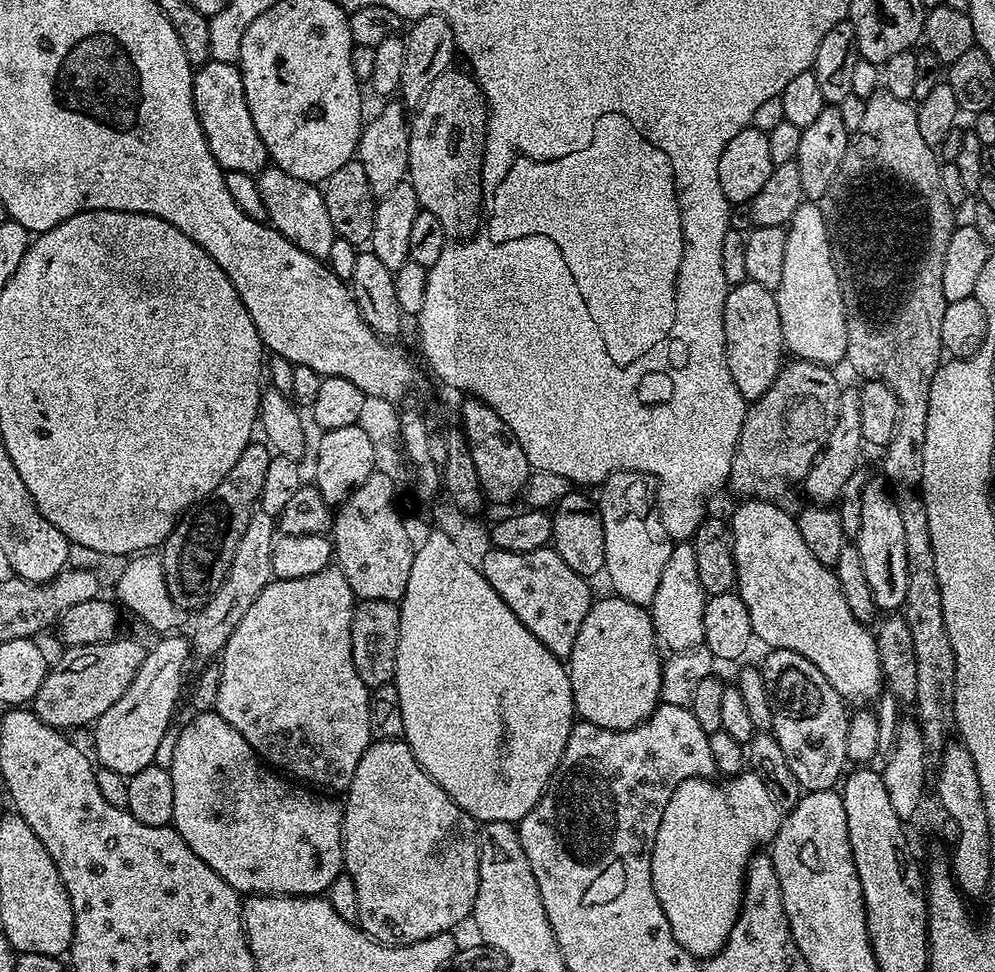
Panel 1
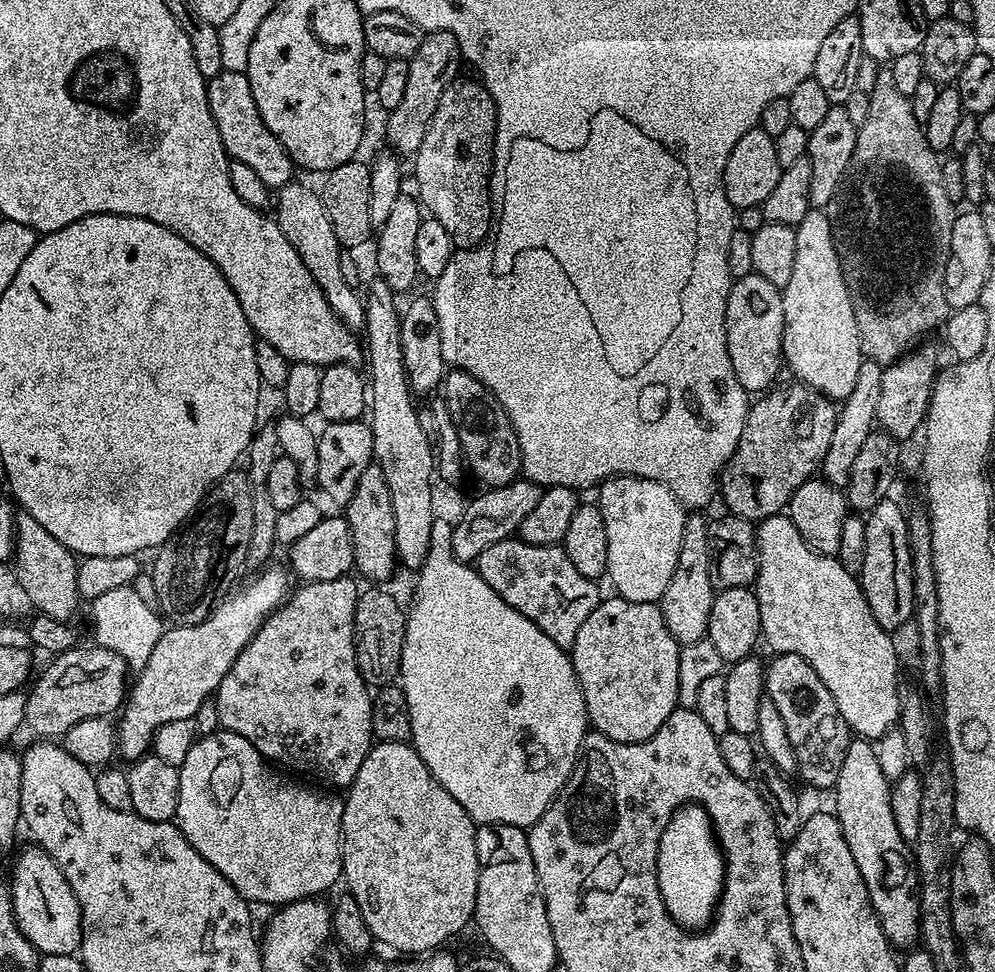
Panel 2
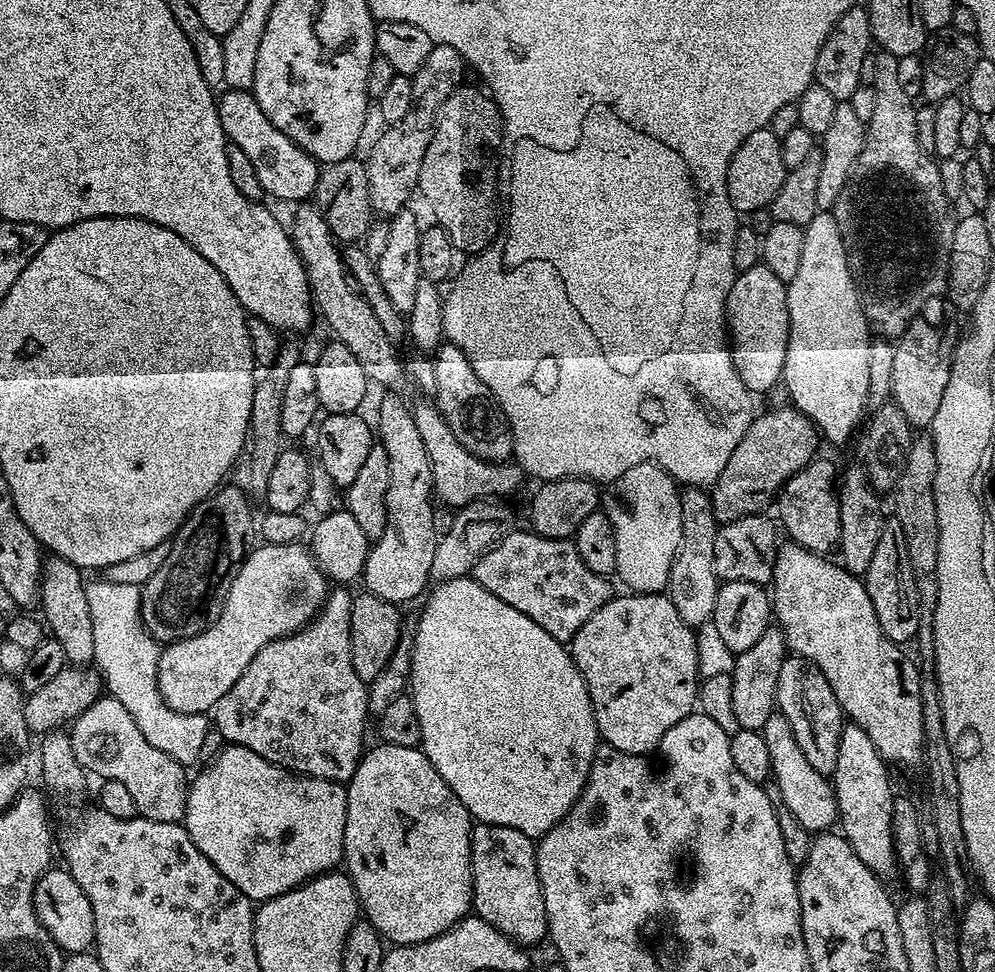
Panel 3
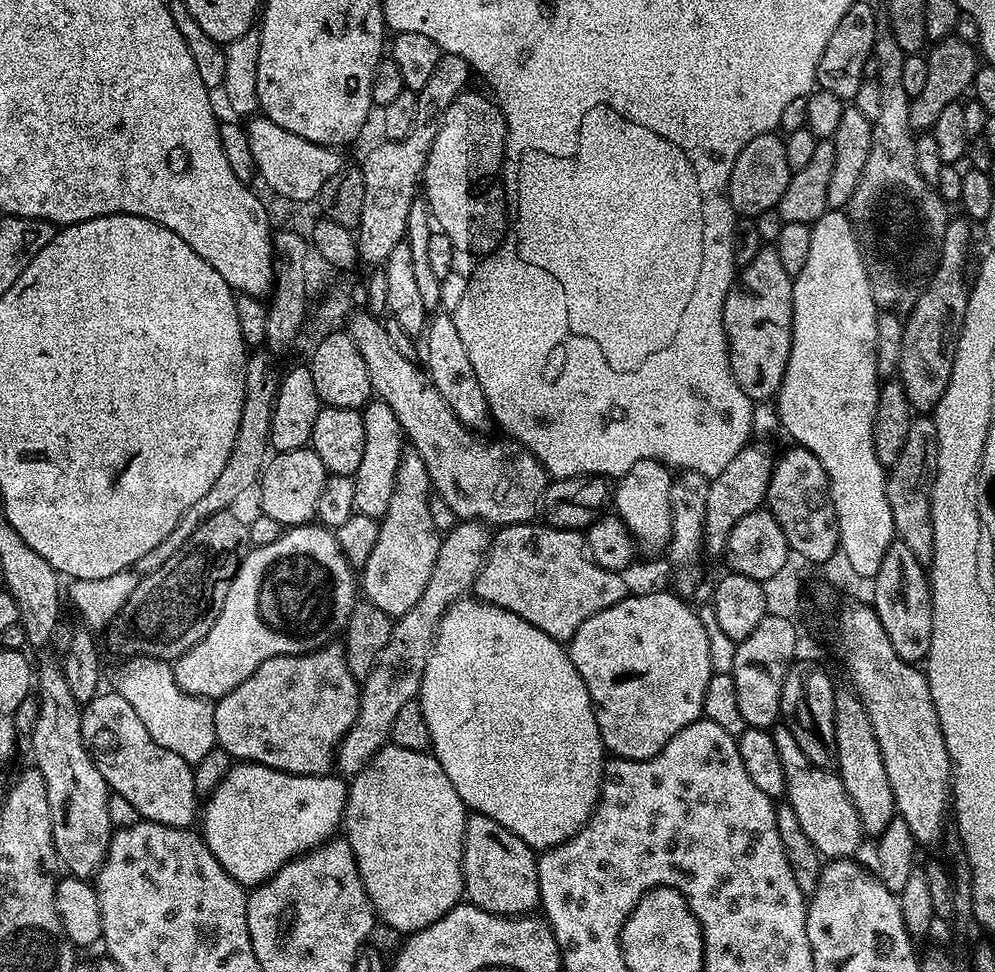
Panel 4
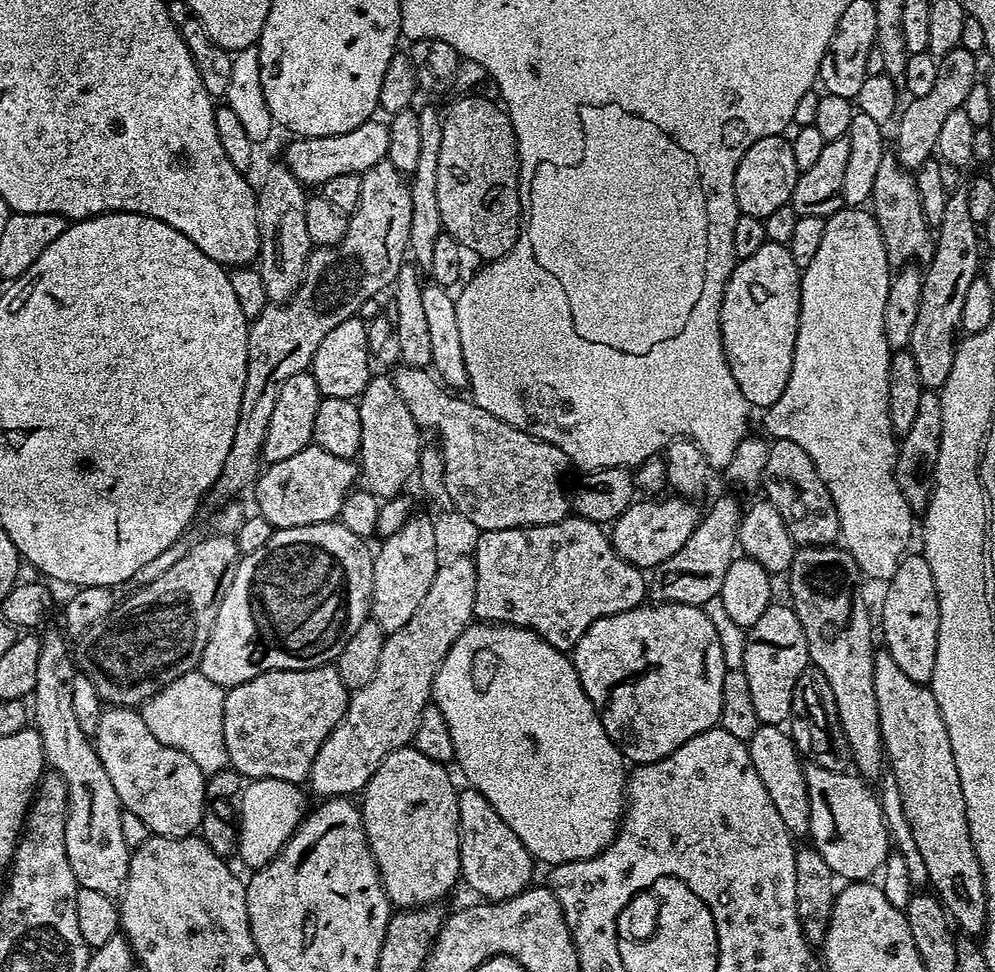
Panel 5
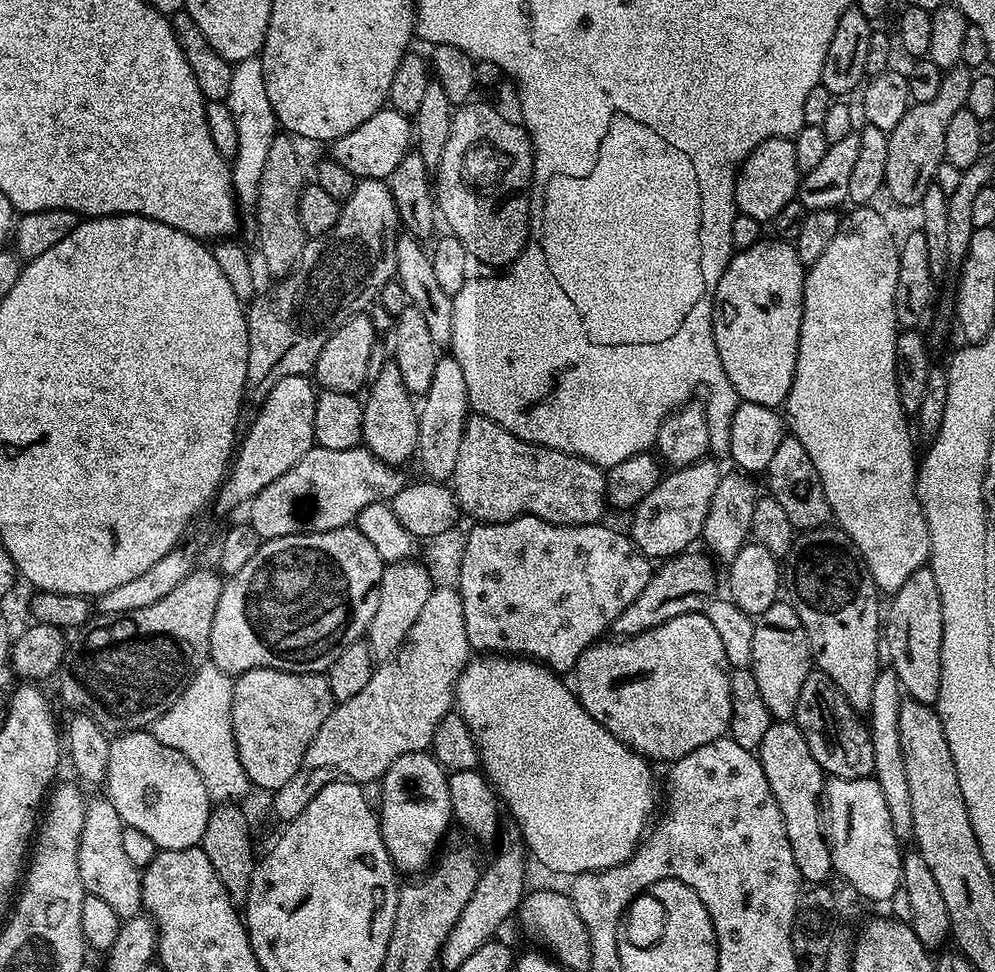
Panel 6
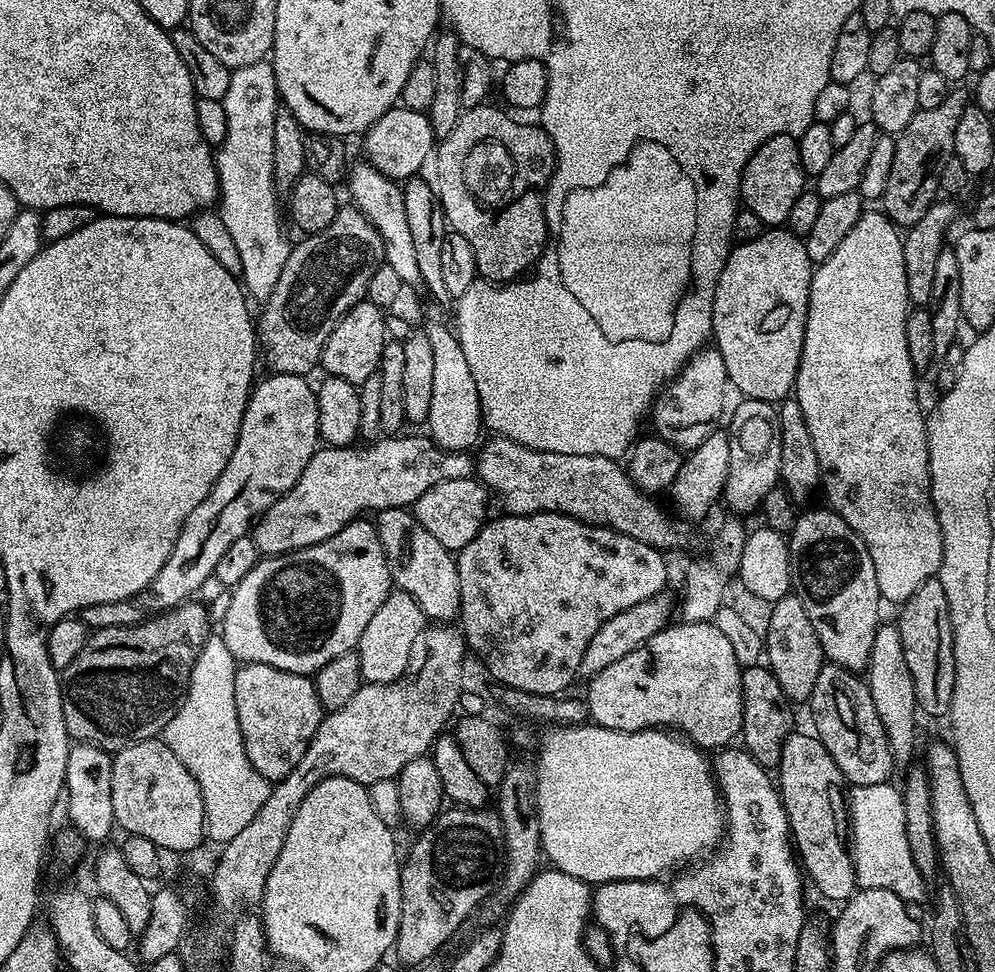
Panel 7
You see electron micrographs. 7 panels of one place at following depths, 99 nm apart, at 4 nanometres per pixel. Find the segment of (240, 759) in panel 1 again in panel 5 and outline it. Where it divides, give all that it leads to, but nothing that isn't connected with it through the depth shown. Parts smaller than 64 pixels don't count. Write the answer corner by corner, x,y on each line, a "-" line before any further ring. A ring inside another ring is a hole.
262,778
243,785
243,791
238,797
238,857
248,870
266,867
271,860
276,859
285,842
296,833
296,828
306,815
303,791
305,789
301,785
278,778

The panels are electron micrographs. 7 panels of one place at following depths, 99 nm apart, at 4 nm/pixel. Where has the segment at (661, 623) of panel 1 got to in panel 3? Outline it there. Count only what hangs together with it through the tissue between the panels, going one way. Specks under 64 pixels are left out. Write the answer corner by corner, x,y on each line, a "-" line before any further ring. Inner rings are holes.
688,486
680,492
682,536
677,556
673,560
669,572
666,595
674,602
674,610
678,610
682,622
699,626
711,621
714,614
714,598
718,594
720,584
714,570
714,538
717,522
714,518
712,497
703,487

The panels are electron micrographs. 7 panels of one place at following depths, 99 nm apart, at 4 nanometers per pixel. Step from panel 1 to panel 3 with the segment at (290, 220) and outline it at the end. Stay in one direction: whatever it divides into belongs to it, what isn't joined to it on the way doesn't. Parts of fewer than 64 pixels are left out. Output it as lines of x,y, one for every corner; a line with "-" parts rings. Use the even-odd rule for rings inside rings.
300,206
296,212
296,217
290,223
290,235
292,244
296,248
296,253
300,255
300,260
304,264
304,269
308,275
308,285
312,291
312,302
317,313
324,315
324,320
328,323
328,328
333,332
335,339
362,362
362,370
366,370
369,381
373,385
381,384
384,390
396,390
396,387
404,380
404,364
400,361
397,345
391,344
382,331
382,325
378,323
378,318
374,318
374,310
364,301
363,296
354,287
353,281
348,275
348,269
344,266
344,258
338,241
332,237
330,226
324,221
324,216
314,206

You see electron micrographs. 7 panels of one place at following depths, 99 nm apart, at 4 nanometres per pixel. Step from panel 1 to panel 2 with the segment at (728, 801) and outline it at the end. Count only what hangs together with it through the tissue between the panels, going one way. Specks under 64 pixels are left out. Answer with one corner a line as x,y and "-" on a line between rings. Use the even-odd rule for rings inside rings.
685,804
670,818
658,842
658,890
674,922
689,930
700,930
711,921
724,890
724,854
712,819
698,804

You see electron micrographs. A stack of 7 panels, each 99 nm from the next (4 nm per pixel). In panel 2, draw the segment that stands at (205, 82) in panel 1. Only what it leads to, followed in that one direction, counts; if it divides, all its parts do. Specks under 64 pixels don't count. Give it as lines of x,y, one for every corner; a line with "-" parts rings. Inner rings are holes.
222,71
206,83
210,114
214,114
214,126
218,126
218,134
222,134
222,146
229,157
238,162
246,162
246,166
250,166
250,170
255,170
258,178
266,182
269,190
279,190
284,184
293,183
294,165
290,154
282,146
282,142
278,142
278,138
270,134
266,122
262,122
262,114
258,114
247,75

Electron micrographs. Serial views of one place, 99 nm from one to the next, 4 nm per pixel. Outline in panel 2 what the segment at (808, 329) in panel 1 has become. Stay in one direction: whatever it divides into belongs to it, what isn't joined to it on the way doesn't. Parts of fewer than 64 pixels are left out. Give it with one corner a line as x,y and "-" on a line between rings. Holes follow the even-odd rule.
810,210
796,227
798,250
794,250
794,275
782,289
784,294
784,355
783,363
793,371
799,383
821,392
833,402
843,402
854,388
862,359
858,322
854,322
854,306
850,302
848,284
842,278
842,266
834,250
827,211

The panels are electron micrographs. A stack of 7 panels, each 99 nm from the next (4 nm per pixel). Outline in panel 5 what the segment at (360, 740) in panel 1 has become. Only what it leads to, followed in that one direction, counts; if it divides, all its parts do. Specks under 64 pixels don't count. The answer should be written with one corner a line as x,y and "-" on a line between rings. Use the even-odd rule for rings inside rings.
324,664
321,668
311,668
310,670
274,670
266,674
258,674
258,678
250,678
250,682
242,682
238,686
227,689
224,693
222,734
226,738
226,754
228,755
229,765
249,781
261,780
262,778
278,778
291,784
303,785
314,766
314,758
318,754
322,742
326,742
326,738
334,730
334,726
338,726
338,722
344,717
349,699
350,689
344,685
338,670
332,664

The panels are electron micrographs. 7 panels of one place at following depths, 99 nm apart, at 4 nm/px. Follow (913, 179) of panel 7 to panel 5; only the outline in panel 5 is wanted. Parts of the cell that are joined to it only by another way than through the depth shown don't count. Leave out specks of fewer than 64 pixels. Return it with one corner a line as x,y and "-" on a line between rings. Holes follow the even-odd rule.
959,47
950,50
950,54
939,57
936,61
938,75
935,78
934,86
930,94
924,95
917,100
909,99
908,105
901,107
898,112
898,119
895,121
896,128
896,149
894,155
896,161
904,168
915,170
922,166
922,162
933,159
938,133
942,130
942,122
950,113
963,108
966,102
966,94
978,82
976,76
977,53

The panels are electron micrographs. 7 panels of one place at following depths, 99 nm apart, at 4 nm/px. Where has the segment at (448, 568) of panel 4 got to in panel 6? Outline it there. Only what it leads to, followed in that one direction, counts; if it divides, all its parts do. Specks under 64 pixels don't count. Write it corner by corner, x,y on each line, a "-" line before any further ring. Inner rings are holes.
433,587
430,598
426,598
426,606
410,626
410,634
404,645
396,651
390,660
383,661
373,671
370,682
354,698
339,701
333,707
330,718
322,722
322,730
314,734
314,742
310,742
310,750
306,750
306,758
302,758
302,766
298,766
298,774
286,782
286,786
276,789
271,797
272,808
281,822
298,818
306,806
326,786
335,780
350,780
353,784
368,786
368,783
379,781
384,771
391,764
398,762
402,754
423,752
431,745
434,730
438,730
438,722
447,712
453,711
456,698
456,683
470,659
470,649
466,638
466,618
462,614
462,598
459,587

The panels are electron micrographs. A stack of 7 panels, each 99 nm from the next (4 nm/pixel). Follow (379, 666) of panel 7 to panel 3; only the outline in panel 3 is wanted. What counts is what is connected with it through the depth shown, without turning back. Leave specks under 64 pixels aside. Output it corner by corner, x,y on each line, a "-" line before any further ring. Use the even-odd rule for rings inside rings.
396,394
385,396
388,397
380,404
380,413
377,414
376,420
374,419
374,428
378,433
378,443
386,450
386,458
390,458
390,486
386,490
388,521
382,538
378,538
369,547
362,584
378,598
397,606
404,606
407,600
412,600
415,596
423,597
429,587
428,580
433,579
432,567
438,533
434,526
434,489
430,458
426,454
426,446
422,443
422,434
418,434
418,426
414,426
412,408
404,405

